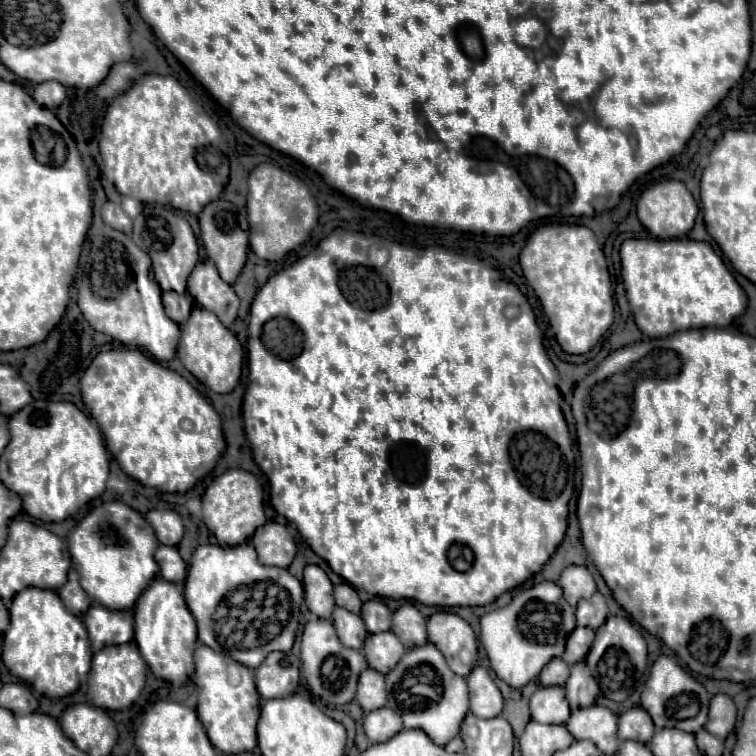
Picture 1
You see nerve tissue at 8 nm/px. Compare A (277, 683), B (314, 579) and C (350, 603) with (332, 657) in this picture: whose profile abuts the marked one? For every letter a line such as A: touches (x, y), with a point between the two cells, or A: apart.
A: touches (300, 665)
B: touches (322, 618)
C: apart

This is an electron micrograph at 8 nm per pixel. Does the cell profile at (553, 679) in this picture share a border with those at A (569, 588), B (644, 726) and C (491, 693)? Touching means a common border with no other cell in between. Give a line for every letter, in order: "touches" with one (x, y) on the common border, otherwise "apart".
A: apart
B: apart
C: apart

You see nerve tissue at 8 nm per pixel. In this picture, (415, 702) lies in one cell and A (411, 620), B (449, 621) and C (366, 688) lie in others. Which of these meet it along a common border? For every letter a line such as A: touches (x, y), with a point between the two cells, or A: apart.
A: touches (417, 646)
B: touches (445, 659)
C: touches (385, 689)

